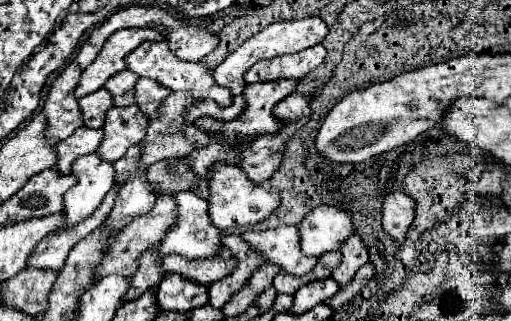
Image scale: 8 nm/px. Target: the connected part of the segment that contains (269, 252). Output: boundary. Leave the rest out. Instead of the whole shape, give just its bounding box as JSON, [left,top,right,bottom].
[240,227,318,275]

